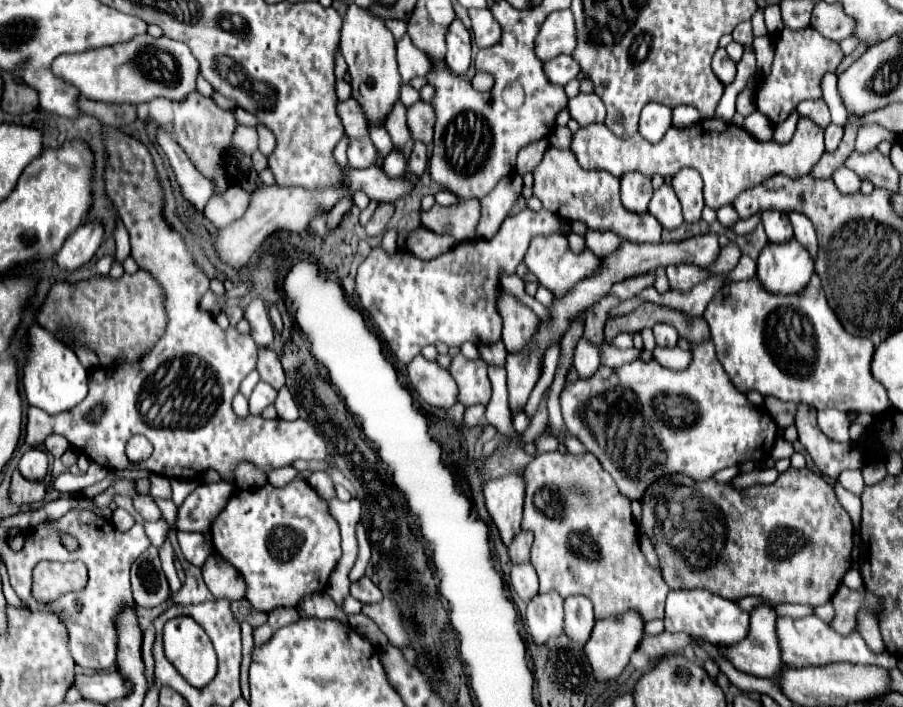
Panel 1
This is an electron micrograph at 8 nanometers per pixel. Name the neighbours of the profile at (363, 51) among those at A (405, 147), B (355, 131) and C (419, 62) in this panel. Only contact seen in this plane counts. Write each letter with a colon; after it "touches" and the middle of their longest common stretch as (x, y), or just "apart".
A: touches (390, 112)
B: touches (361, 111)
C: touches (397, 64)

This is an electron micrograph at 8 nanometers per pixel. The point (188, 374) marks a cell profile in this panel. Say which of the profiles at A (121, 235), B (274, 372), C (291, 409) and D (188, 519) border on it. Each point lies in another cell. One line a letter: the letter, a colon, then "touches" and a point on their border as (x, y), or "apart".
A: touches (128, 234)
B: touches (257, 358)
C: touches (288, 421)
D: touches (227, 478)

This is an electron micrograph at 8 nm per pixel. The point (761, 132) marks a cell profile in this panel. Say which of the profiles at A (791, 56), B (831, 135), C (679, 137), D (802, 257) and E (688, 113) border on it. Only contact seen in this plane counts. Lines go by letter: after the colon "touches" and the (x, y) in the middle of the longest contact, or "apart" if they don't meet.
A: touches (766, 117)
B: apart
C: touches (754, 137)
D: apart
E: apart

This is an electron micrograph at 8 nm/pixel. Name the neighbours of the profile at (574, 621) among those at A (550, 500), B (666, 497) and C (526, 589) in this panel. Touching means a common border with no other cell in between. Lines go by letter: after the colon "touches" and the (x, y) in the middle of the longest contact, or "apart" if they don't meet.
A: touches (590, 601)
B: apart
C: apart

